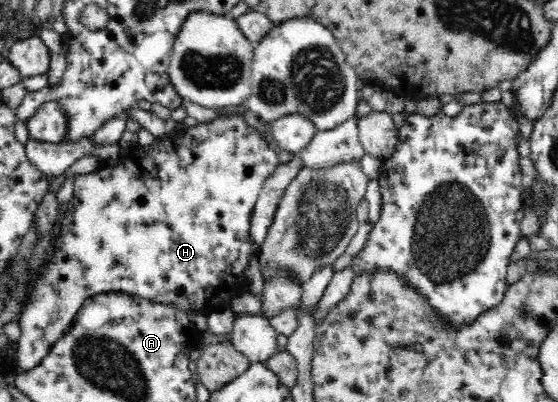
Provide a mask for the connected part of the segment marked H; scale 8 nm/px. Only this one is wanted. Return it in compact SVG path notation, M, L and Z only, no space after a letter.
M240 117L216 118L211 122L197 123L188 127L184 134L176 131L167 137L156 137L146 148L139 144L135 149L125 150L119 159L110 167L104 165L87 174L75 176L73 183L73 198L68 209L63 212L59 237L53 242L52 254L49 263L39 268L39 277L32 283L19 315L21 338L16 344L18 347L18 363L23 371L32 368L49 353L49 350L63 335L69 331L71 323L75 321L81 309L88 305L88 300L105 293L125 293L137 298L146 299L156 305L174 305L182 313L193 315L199 313L209 317L215 312L224 312L230 309L231 301L243 293L247 293L247 271L251 267L251 259L258 254L258 246L253 242L250 233L253 211L255 210L258 195L261 193L265 180L277 169L280 164L278 154L254 129L251 129Z

